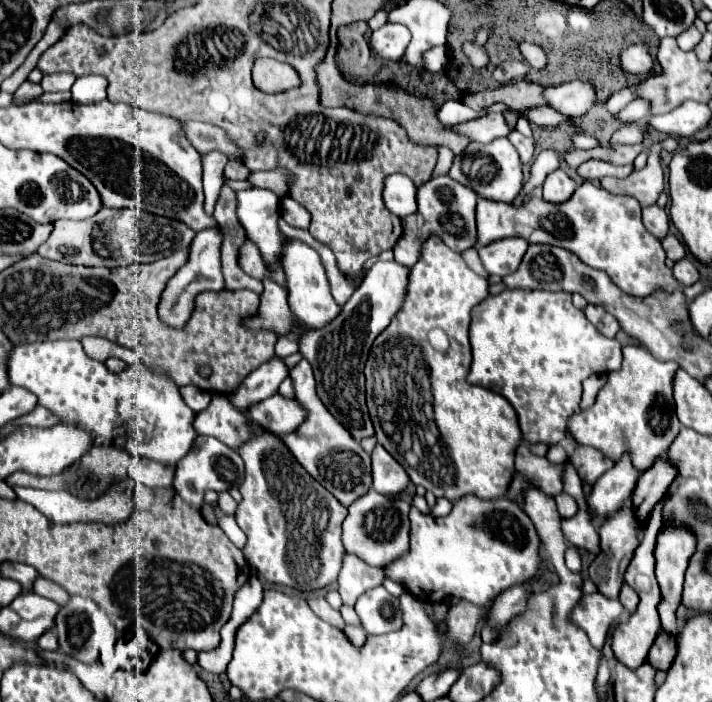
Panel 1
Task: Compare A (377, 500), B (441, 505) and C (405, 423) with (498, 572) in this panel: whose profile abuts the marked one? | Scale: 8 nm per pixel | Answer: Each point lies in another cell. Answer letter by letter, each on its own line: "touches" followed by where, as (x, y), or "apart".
A: touches (408, 540)
B: touches (442, 516)
C: touches (479, 498)

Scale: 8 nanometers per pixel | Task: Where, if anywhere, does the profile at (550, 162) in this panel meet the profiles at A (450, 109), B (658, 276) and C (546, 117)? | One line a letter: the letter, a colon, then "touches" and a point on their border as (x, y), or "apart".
A: apart
B: touches (523, 201)
C: apart

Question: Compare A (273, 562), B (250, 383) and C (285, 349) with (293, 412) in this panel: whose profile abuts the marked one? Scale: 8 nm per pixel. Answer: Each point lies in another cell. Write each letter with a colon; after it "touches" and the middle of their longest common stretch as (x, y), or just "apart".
A: touches (271, 432)
B: touches (260, 400)
C: apart

